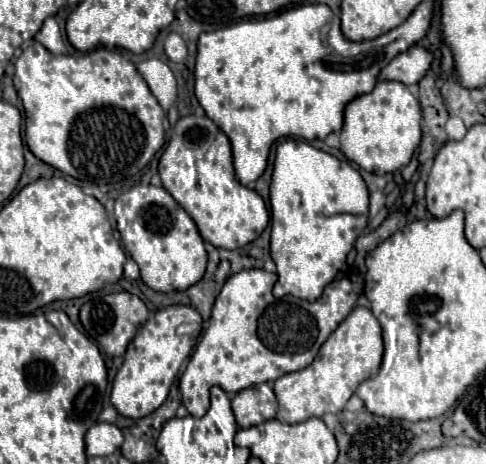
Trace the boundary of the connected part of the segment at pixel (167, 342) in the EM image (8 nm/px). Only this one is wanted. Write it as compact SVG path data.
M172 304L152 314L144 326L140 326L134 340L128 344L124 364L118 370L112 384L112 404L128 418L144 418L164 404L170 386L180 374L186 358L195 346L195 339L202 329L203 319L196 308L184 304Z

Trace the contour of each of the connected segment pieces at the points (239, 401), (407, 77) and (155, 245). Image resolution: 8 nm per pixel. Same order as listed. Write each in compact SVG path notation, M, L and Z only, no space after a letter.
M256 384L246 390L240 390L232 398L232 410L238 426L248 428L274 418L278 410L278 400L270 384Z
M412 46L406 52L398 54L384 70L380 72L380 80L398 80L406 86L418 84L426 72L430 70L434 54L424 46Z
M136 184L116 198L114 218L122 234L122 242L130 256L140 266L140 276L146 286L158 292L188 290L206 272L204 240L188 216L188 212L168 194L164 186Z

